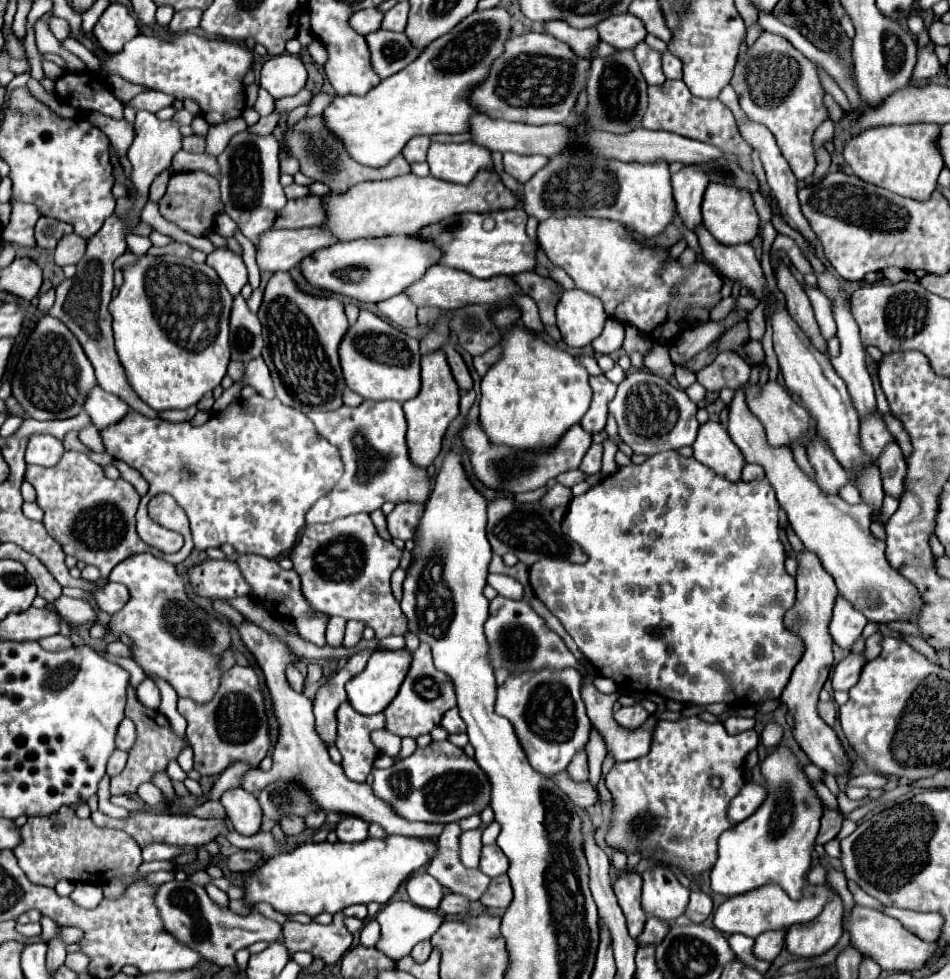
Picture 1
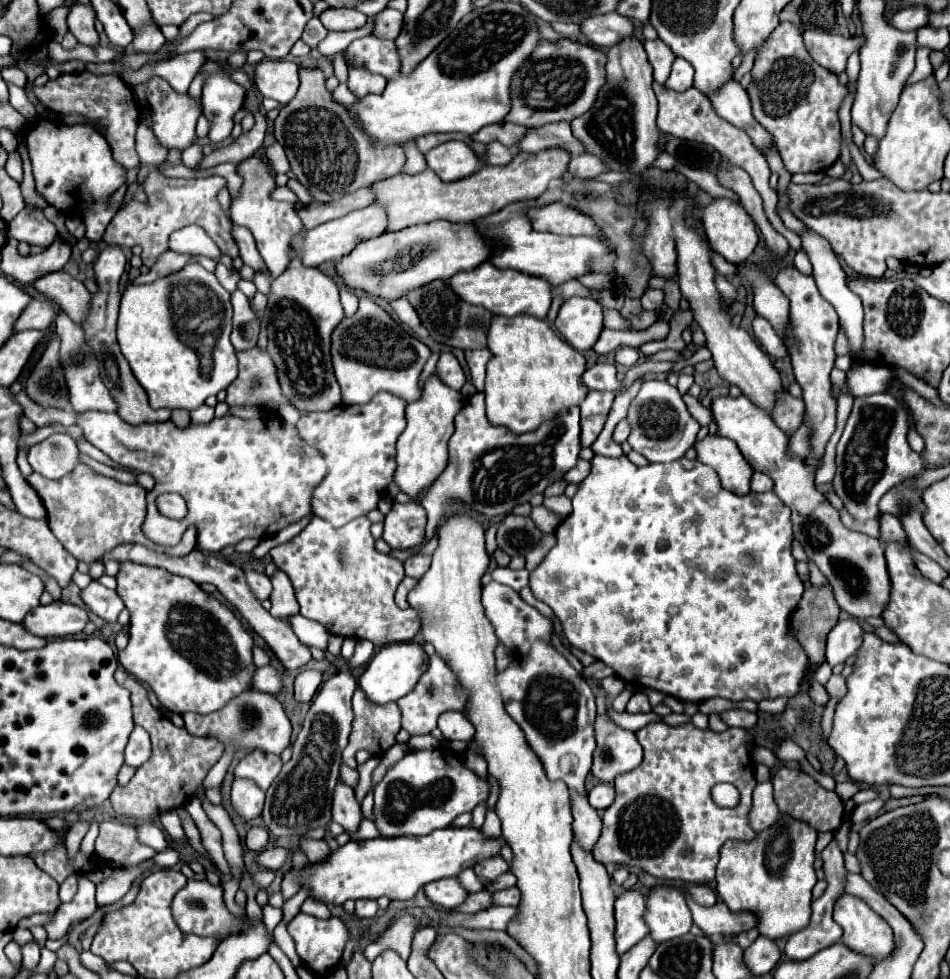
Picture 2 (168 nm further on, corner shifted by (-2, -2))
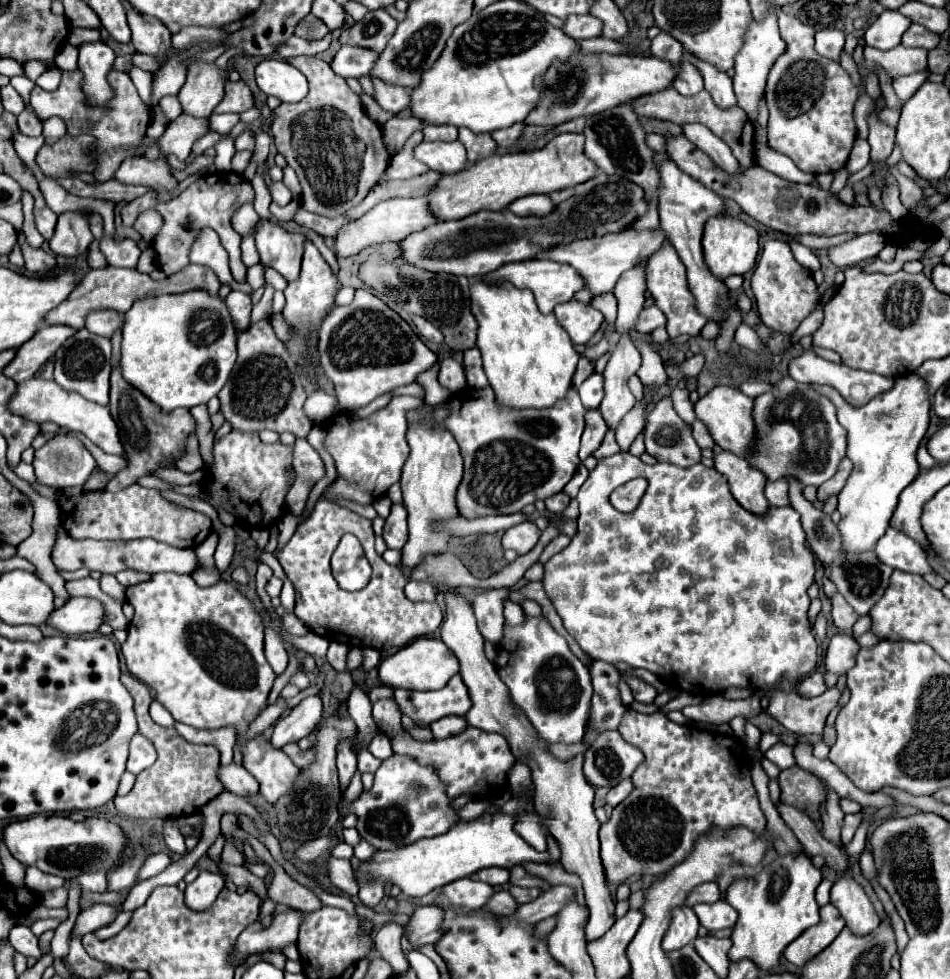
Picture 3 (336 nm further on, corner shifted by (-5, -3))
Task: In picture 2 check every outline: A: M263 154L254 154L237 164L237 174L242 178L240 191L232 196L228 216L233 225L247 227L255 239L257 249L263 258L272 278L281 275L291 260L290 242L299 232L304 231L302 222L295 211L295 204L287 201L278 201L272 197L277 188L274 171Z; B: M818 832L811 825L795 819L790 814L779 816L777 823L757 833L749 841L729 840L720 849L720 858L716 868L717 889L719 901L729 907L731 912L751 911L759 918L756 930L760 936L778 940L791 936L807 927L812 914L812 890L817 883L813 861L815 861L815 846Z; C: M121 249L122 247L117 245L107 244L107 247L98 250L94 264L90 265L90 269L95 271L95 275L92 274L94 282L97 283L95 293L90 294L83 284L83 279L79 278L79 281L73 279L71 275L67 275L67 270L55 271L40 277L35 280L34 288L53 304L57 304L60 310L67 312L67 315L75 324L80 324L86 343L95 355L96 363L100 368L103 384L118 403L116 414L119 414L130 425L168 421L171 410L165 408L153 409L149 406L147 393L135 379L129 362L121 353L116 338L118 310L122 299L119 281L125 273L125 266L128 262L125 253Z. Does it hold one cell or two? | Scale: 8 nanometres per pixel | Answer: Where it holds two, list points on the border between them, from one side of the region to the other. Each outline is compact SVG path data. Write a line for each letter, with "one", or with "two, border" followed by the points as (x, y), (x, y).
A: one
B: one
C: two, border (90, 294), (87, 312), (80, 324)

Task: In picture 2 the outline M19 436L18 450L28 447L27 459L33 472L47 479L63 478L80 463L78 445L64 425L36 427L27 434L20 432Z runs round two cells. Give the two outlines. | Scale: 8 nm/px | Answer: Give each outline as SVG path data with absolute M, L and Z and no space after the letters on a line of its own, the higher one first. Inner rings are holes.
M54 423L53 426L36 427L34 431L27 434L20 432L20 437L18 438L18 450L21 450L24 446L30 447L37 443L41 443L41 441L44 441L49 435L58 432L67 432L67 428L64 427L64 425L61 426L61 424Z
M58 432L28 447L27 459L33 472L47 479L60 479L80 463L79 453L76 441L67 432Z

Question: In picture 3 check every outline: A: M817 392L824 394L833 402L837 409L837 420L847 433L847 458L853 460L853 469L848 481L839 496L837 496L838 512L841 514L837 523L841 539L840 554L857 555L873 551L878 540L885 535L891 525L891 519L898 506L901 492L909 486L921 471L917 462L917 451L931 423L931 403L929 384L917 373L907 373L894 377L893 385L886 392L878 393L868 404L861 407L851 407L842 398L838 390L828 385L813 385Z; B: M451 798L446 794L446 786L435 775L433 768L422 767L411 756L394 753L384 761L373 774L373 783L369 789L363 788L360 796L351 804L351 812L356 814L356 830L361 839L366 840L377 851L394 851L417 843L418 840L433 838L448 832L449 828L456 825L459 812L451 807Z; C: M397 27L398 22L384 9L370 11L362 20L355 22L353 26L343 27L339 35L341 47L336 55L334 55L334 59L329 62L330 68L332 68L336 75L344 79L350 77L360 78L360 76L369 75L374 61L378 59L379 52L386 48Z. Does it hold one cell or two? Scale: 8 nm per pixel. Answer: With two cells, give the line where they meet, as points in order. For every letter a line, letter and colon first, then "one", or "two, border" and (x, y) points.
A: one
B: one
C: two, border (341, 45), (350, 44), (366, 47), (378, 53)

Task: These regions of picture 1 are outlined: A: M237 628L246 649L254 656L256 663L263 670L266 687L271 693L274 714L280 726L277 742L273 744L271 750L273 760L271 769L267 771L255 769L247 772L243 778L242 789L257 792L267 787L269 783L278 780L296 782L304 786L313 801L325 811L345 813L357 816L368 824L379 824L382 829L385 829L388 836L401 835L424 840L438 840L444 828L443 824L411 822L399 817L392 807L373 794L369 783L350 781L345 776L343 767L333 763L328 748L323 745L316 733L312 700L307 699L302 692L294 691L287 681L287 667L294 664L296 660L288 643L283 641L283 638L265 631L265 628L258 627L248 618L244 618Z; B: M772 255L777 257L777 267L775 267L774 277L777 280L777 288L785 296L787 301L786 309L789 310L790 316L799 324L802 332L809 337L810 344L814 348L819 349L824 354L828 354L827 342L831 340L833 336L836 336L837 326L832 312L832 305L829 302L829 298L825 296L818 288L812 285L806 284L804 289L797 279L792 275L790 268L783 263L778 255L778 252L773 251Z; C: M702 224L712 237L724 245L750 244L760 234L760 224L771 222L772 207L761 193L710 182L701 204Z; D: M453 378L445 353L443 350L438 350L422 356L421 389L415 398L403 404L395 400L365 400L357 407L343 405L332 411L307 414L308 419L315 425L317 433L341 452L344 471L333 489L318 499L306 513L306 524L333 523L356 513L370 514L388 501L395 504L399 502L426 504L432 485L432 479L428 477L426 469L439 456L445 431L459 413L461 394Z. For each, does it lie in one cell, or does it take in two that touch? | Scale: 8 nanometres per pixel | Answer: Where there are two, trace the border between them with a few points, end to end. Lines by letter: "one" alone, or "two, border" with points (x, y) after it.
A: one
B: two, border (804, 288), (816, 324), (819, 327), (819, 332), (826, 342)
C: two, border (750, 192), (752, 205), (760, 223)
D: two, border (402, 404), (401, 408), (406, 420), (404, 438), (408, 458), (417, 466), (425, 469)

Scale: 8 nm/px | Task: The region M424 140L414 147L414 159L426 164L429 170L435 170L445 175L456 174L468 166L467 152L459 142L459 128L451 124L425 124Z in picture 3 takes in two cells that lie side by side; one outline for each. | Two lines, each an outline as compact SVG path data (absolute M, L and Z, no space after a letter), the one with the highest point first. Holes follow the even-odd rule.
M425 124L422 132L424 133L423 139L429 142L453 142L459 136L459 128L451 124Z
M422 140L414 147L414 159L426 164L429 170L435 170L445 175L456 174L468 166L467 152L459 140L453 142Z

